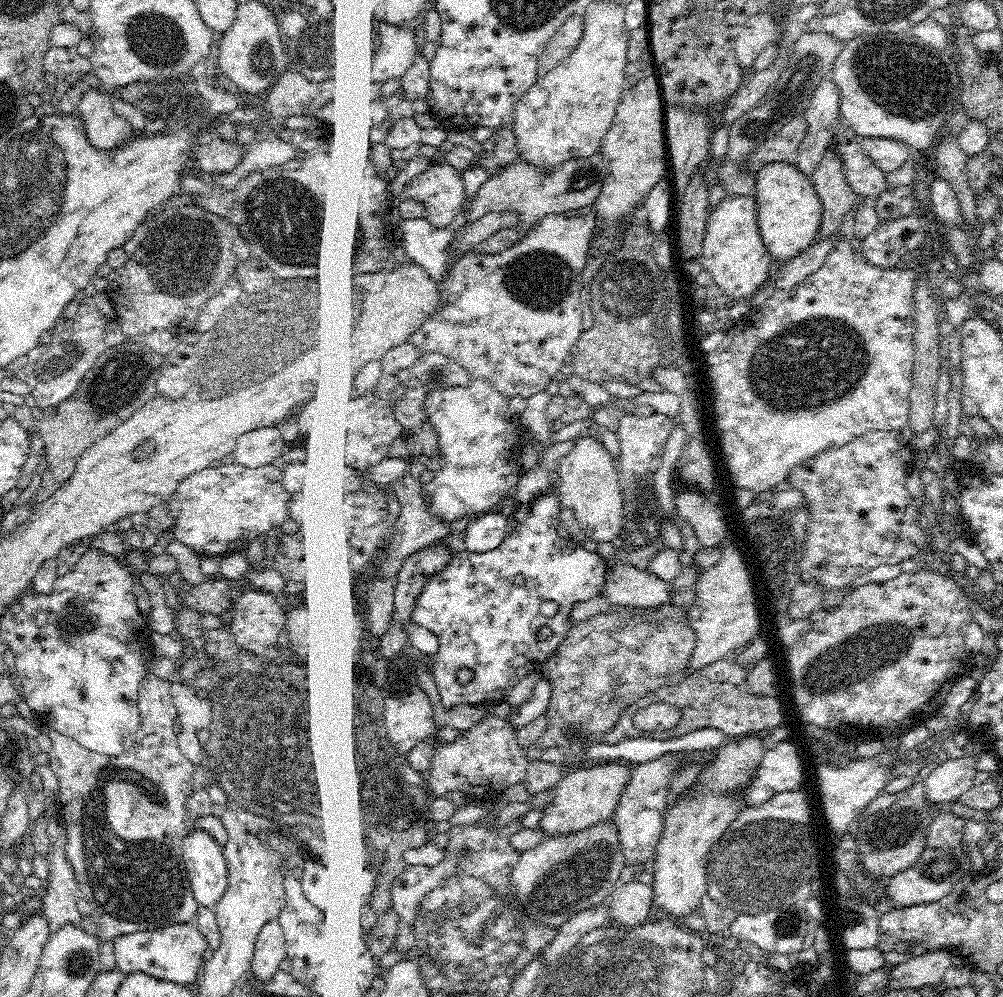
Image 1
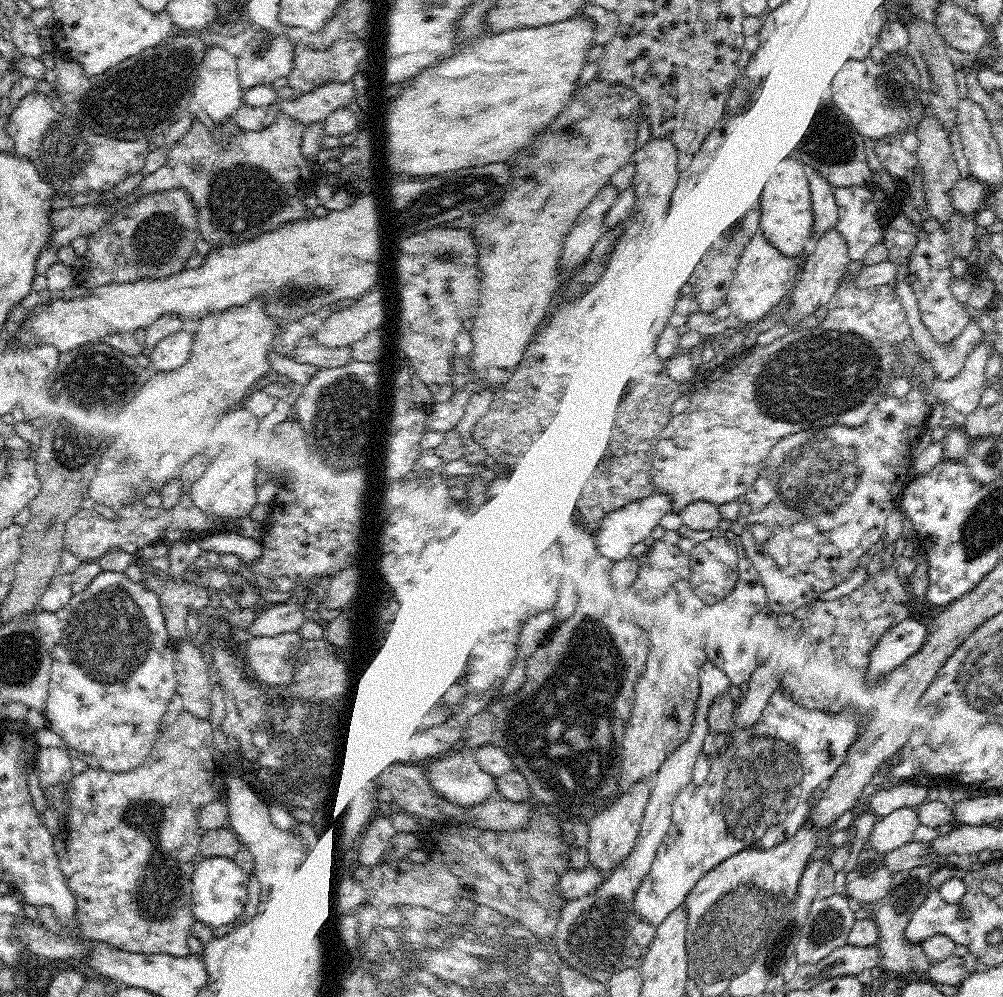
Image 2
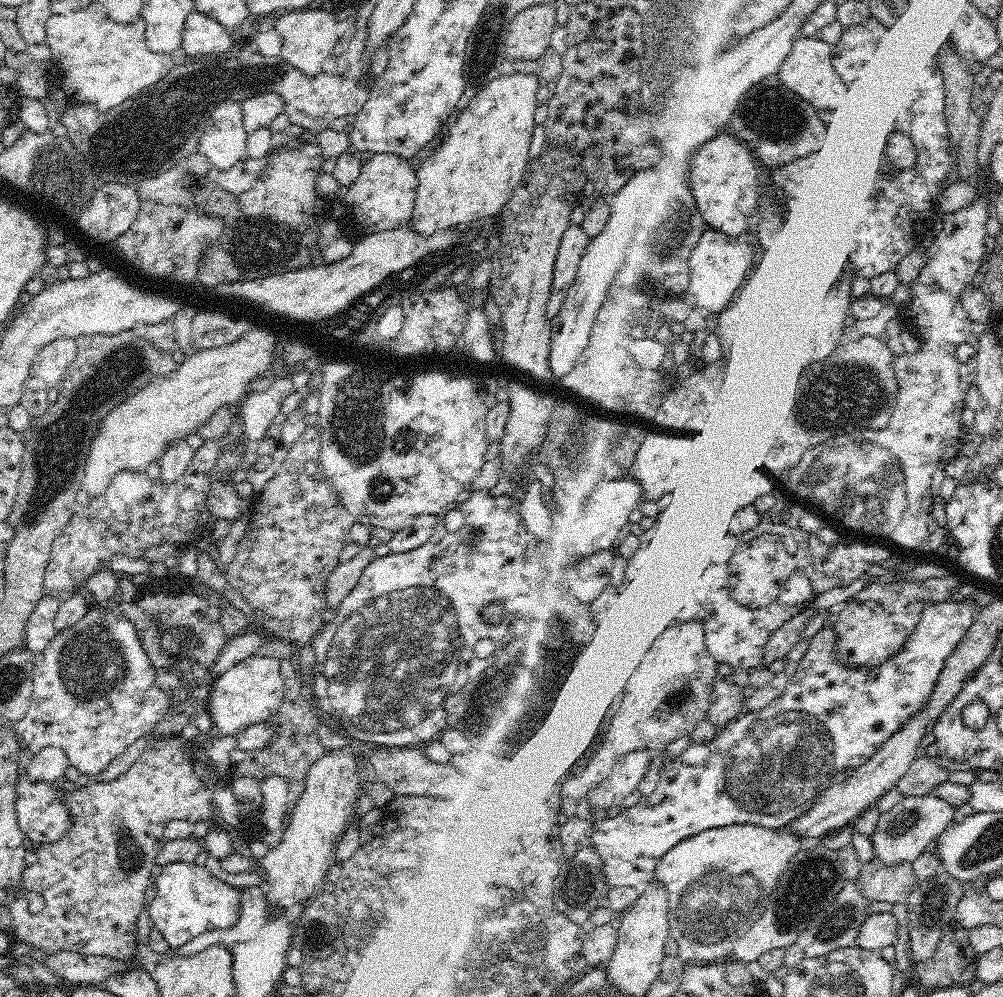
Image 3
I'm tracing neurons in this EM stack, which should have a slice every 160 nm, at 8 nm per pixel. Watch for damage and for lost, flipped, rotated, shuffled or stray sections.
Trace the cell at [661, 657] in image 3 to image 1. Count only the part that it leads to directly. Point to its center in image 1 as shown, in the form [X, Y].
[732, 608]

